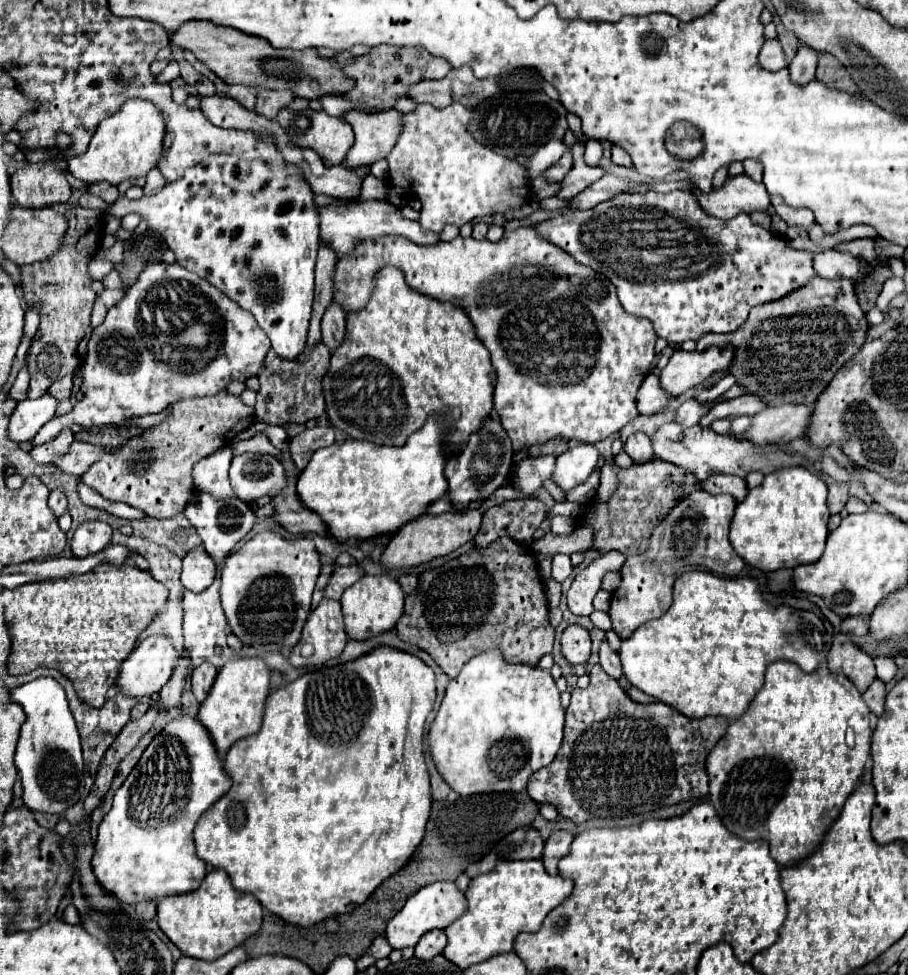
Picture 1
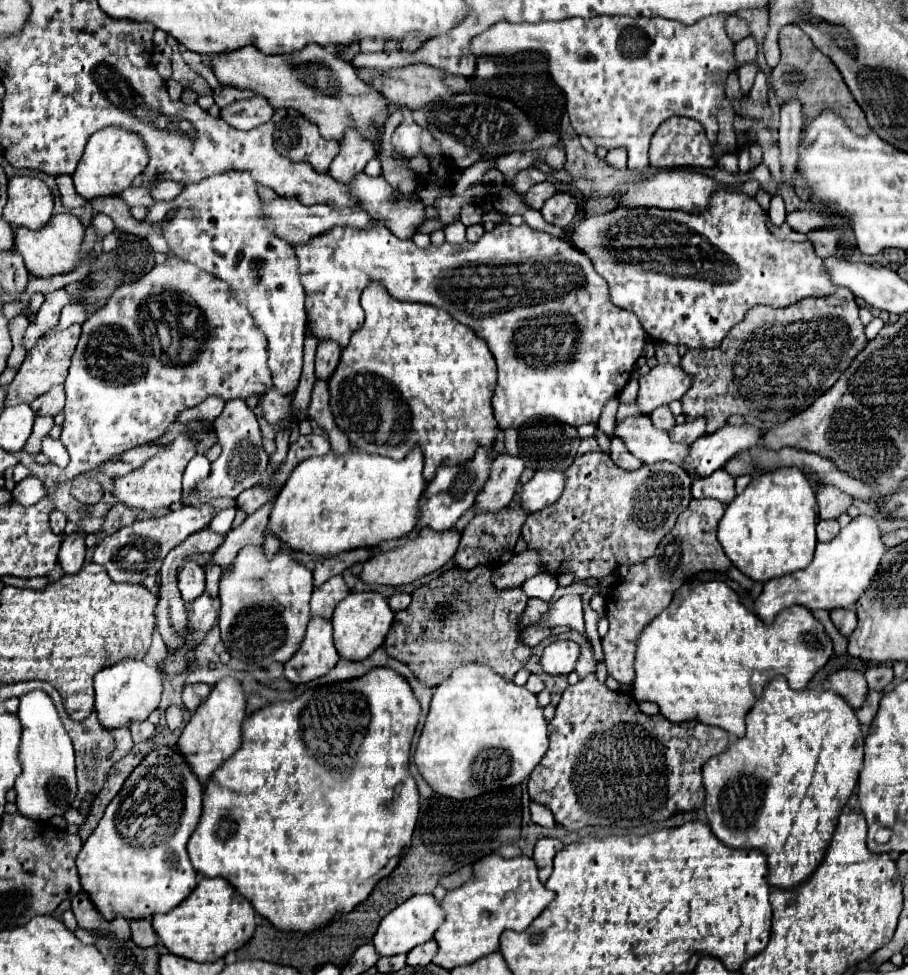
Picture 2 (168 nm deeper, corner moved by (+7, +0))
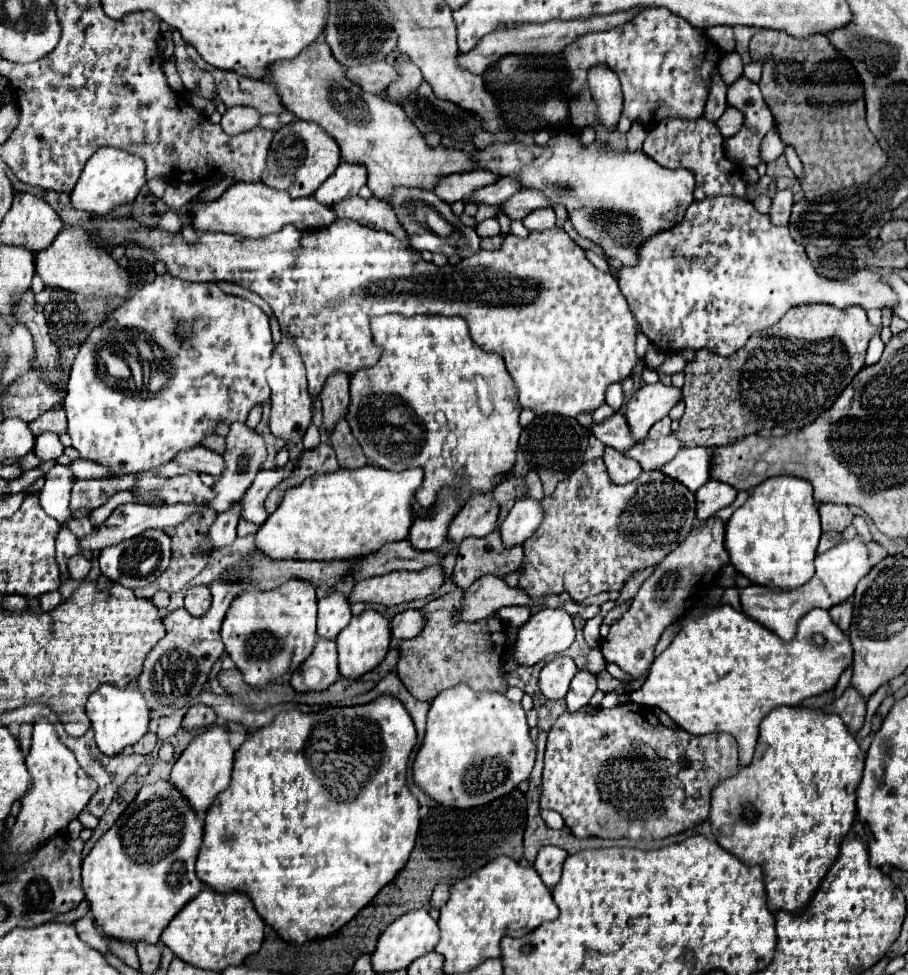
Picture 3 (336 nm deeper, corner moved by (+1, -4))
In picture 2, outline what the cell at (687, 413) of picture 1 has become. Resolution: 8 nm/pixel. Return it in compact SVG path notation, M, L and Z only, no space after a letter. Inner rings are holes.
M664 405L664 407L658 407L656 411L652 411L650 419L652 419L652 423L654 423L658 429L662 429L662 431L670 431L670 429L674 427L674 415L670 413L670 409L668 409L666 405Z

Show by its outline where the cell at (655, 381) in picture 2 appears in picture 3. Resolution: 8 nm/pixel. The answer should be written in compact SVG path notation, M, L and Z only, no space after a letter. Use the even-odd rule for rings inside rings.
M654 383L654 385L644 385L638 389L632 399L626 405L626 421L630 423L630 429L634 431L636 439L646 437L650 427L666 417L670 409L682 401L682 389L674 385L664 385L664 383Z

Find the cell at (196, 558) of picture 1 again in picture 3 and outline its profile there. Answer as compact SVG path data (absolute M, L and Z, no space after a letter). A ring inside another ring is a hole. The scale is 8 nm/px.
M190 585L184 597L184 609L190 615L202 615L210 607L210 589L208 585Z

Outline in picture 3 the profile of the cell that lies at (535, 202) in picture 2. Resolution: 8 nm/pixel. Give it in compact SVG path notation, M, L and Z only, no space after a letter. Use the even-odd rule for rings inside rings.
M524 189L520 191L520 195L510 197L504 205L502 211L510 217L510 219L524 219L528 213L542 209L548 205L546 195L542 195L542 191L538 189Z

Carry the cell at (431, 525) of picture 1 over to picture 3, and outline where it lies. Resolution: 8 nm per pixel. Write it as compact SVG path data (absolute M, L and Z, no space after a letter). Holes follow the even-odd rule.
M428 565L420 571L392 571L378 577L362 579L354 585L352 595L348 597L350 603L364 601L364 603L382 603L382 605L396 605L402 601L424 599L440 589L444 581L442 565Z

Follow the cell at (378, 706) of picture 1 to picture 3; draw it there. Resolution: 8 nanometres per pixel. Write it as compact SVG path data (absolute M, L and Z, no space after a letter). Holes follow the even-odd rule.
M378 695L374 701L366 705L352 705L352 707L324 707L314 713L302 713L302 711L282 711L274 717L274 721L246 737L242 747L236 751L234 771L232 771L232 783L228 789L224 789L214 803L206 811L206 827L204 827L204 841L198 853L196 863L196 875L202 883L206 883L214 891L242 891L246 893L258 915L284 939L292 943L306 943L316 937L326 937L336 933L340 927L344 927L352 917L358 915L360 909L364 909L378 891L388 885L396 873L406 865L414 841L420 827L420 815L418 815L418 799L410 793L406 787L406 765L410 751L416 745L416 727L410 719L410 713L406 711L404 703L394 695Z

